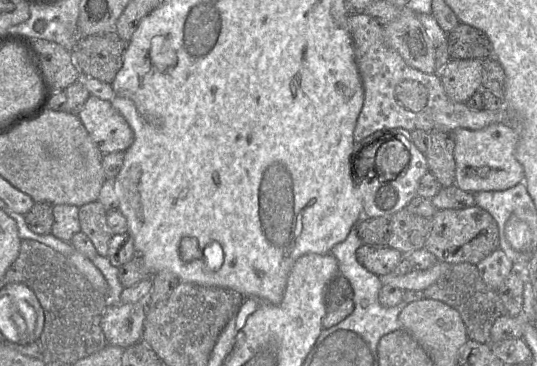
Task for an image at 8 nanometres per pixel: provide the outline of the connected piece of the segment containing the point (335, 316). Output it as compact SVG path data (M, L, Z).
M340 273L330 282L326 294L326 314L323 329L337 325L354 310L353 290L349 281Z

